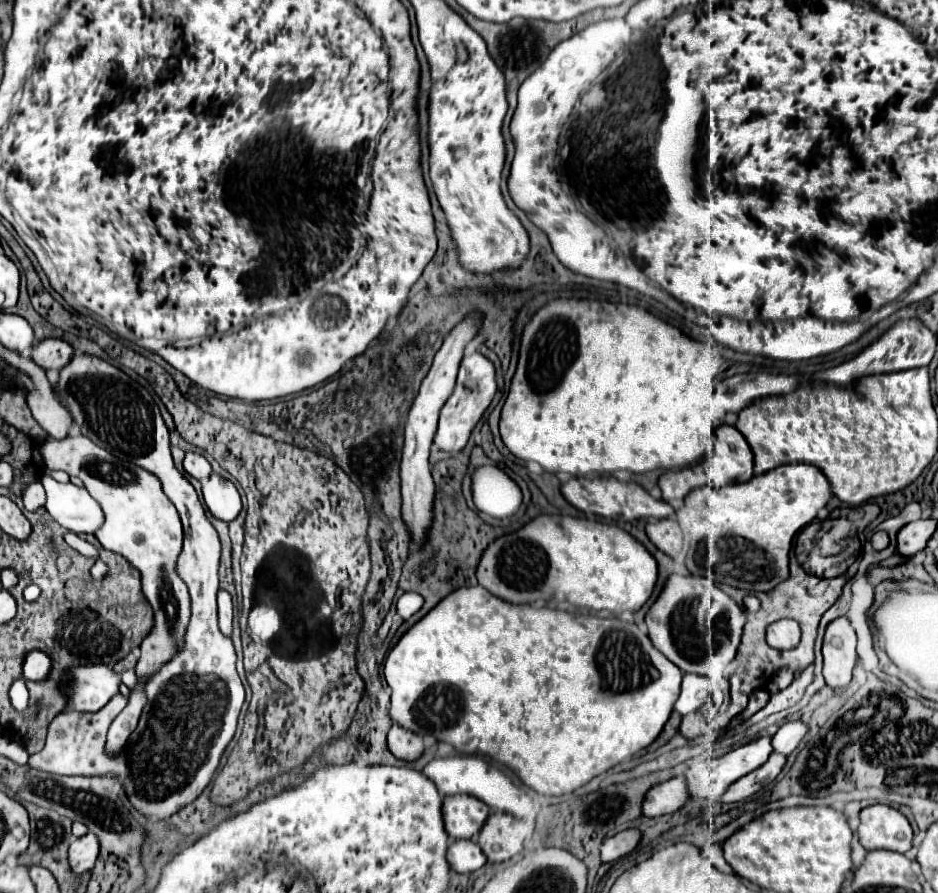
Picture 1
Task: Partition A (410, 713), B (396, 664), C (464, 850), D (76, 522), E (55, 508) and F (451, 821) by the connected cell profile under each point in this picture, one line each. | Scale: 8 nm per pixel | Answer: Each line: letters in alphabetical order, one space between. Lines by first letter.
A B
C
D E
F

